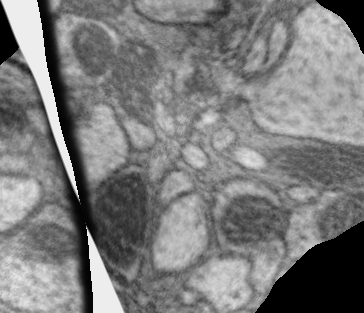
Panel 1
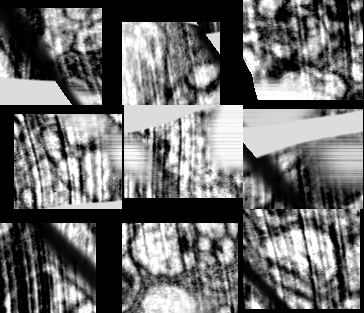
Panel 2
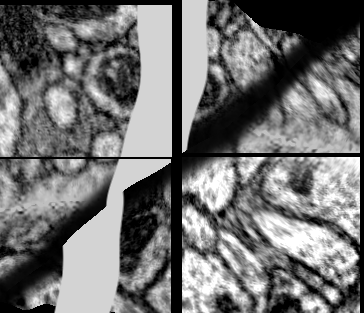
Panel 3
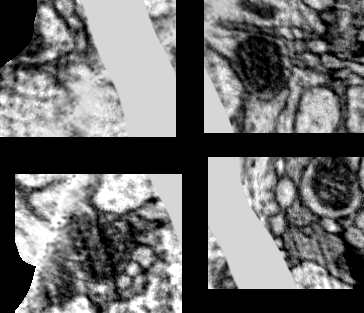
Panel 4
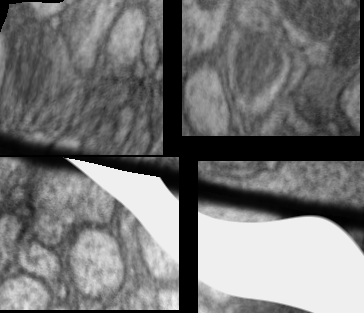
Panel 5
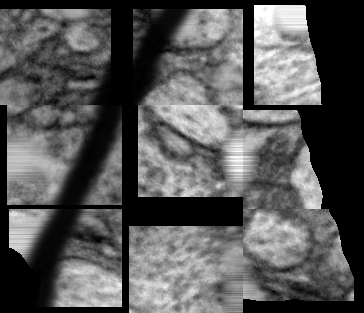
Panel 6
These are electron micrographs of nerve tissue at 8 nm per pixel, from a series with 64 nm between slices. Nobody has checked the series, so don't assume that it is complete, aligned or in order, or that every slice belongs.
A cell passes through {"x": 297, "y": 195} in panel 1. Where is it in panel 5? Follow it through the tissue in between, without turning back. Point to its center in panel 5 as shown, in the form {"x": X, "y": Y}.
{"x": 316, "y": 52}

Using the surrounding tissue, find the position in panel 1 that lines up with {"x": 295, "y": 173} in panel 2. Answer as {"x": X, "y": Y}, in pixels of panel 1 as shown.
{"x": 150, "y": 192}

